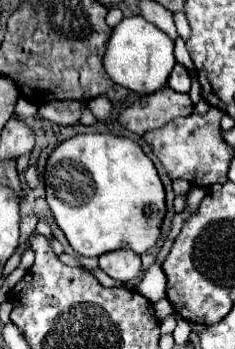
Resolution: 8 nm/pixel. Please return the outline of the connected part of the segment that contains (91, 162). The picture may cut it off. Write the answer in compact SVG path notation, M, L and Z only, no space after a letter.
M77 134L61 142L45 166L47 204L71 248L81 256L113 250L145 254L157 246L165 218L165 188L137 142L113 134Z

